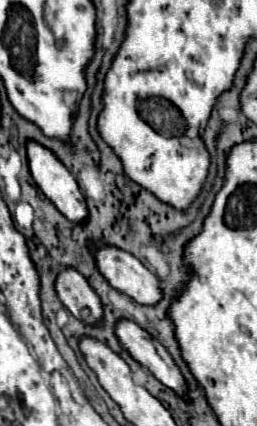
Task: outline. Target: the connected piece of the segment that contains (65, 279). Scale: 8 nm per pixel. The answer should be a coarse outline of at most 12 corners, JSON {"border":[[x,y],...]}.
{"border":[[75,269],[55,283],[61,303],[85,325],[103,321],[103,305]]}

